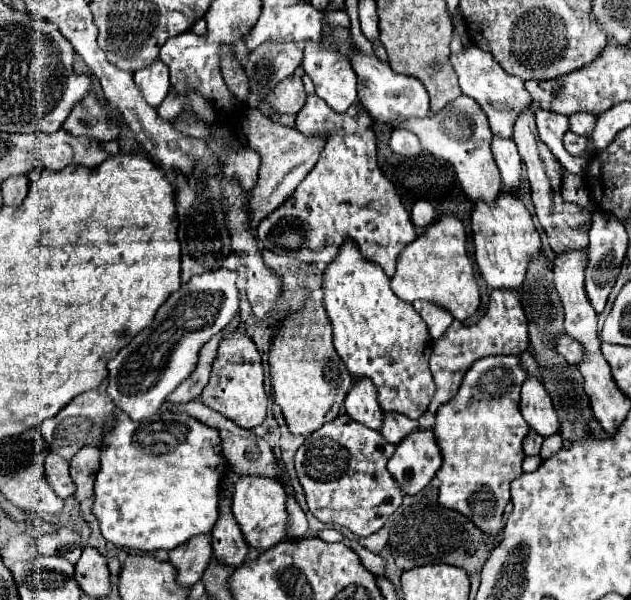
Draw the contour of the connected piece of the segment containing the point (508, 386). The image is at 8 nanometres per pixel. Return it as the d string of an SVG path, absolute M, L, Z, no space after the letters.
M520 356L480 358L468 368L458 394L450 402L442 404L436 412L434 438L442 452L442 466L436 472L442 482L438 502L468 516L482 532L488 534L498 534L504 528L502 514L504 506L510 502L510 482L522 476L522 442L530 432L528 422L520 414L520 388L524 384L524 378L528 378L528 372L522 368Z

